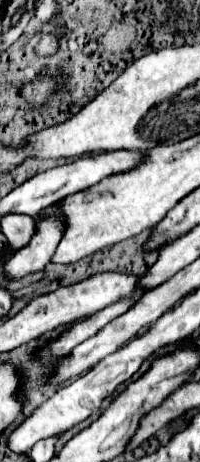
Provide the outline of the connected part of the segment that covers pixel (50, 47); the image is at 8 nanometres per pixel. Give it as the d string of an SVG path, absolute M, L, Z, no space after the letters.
M45 35L45 37L39 41L37 51L39 51L41 55L51 55L51 53L55 53L55 51L57 51L57 37L55 37L55 35Z

